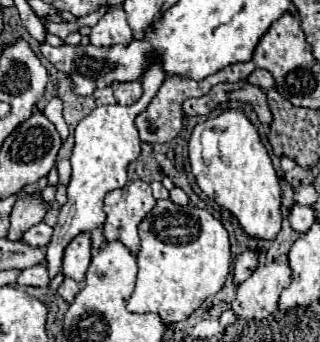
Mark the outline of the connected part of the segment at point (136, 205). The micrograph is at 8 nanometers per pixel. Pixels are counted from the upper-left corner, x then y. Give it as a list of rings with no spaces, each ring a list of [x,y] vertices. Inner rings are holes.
[[[137,179],[121,189],[105,195],[103,211],[107,221],[103,225],[103,235],[107,241],[121,241],[133,255],[139,253],[137,227],[145,215],[155,207],[155,197],[151,195],[149,183]]]

